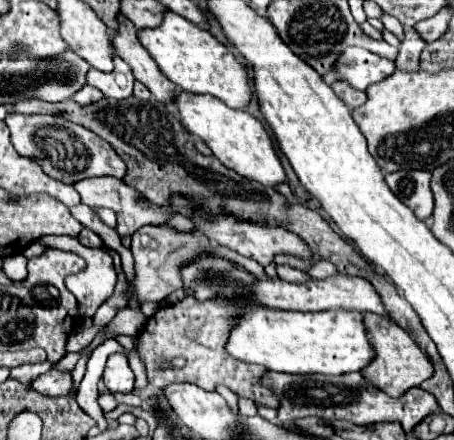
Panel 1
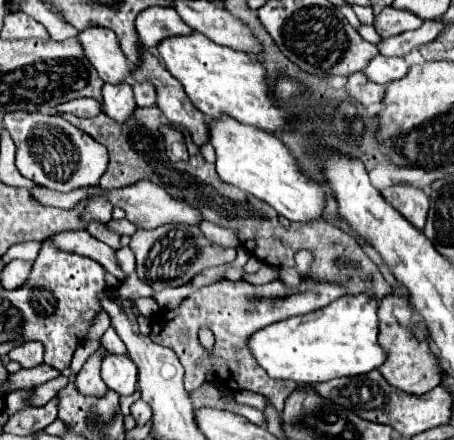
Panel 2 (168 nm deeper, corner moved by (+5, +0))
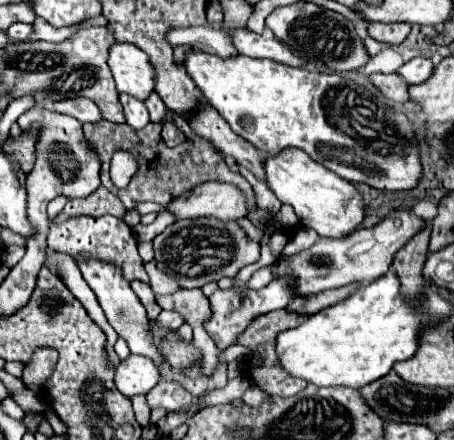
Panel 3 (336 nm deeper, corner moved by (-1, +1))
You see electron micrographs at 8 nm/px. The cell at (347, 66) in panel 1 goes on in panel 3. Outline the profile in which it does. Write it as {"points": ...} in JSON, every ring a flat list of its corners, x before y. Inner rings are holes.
{"points":[[413,58,407,64,403,64,397,74,401,74,409,84,423,84,431,78,435,64,429,58]]}

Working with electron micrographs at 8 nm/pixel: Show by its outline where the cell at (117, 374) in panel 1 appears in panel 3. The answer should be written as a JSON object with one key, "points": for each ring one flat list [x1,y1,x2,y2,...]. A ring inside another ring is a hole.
{"points":[[131,354,115,370,115,386,127,398,147,394,159,380,161,380,159,368,151,358,145,356]]}

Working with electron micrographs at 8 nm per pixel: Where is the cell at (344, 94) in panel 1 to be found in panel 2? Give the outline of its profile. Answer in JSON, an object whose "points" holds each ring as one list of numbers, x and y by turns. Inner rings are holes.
{"points":[[353,73,353,75,347,77,345,91,347,91,351,101,355,101,355,103,359,103,363,107,369,107,371,103,379,103,381,101,385,85,369,83,363,73]]}

